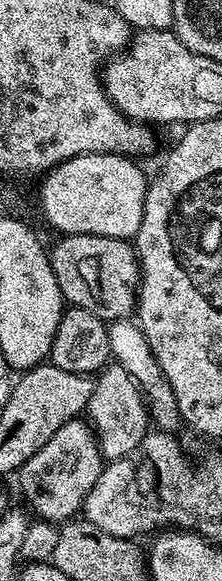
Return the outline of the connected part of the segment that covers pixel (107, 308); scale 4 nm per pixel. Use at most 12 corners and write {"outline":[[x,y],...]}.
{"outline":[[71,233],[48,250],[72,308],[106,323],[137,307],[141,262],[120,237]]}

